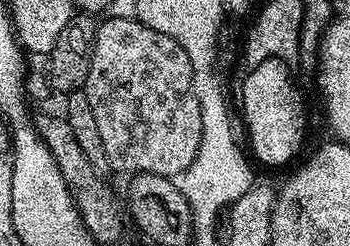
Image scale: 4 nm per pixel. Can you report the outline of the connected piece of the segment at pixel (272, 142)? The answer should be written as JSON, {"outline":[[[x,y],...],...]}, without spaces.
{"outline":[[[271,57],[251,66],[247,72],[248,78],[240,89],[240,105],[244,108],[244,125],[248,128],[248,141],[252,144],[251,156],[264,165],[284,165],[299,151],[300,144],[304,141],[304,101],[292,82],[293,70],[284,61]]]}

